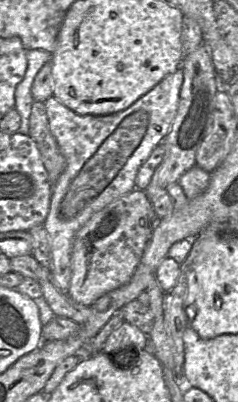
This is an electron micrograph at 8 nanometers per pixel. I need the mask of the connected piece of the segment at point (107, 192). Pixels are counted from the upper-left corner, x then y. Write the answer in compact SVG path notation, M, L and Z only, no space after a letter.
M179 67L131 106L109 115L77 114L60 103L53 95L45 101L49 128L66 160L66 167L53 186L50 211L44 227L48 232L51 244L51 273L58 287L66 293L72 277L71 254L76 233L95 213L136 188L135 181L139 168L148 159L153 149L161 144L171 129L178 109L183 80L184 73Z

